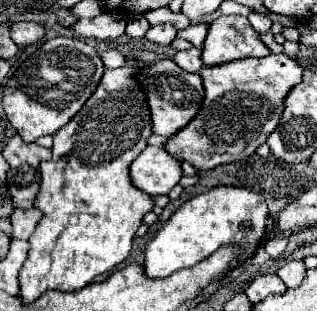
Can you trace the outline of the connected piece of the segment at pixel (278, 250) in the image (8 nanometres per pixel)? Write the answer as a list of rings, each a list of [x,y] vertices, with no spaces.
[[[277,235],[277,237],[270,239],[264,244],[264,249],[271,259],[275,260],[283,256],[287,243],[287,237],[284,235]]]

